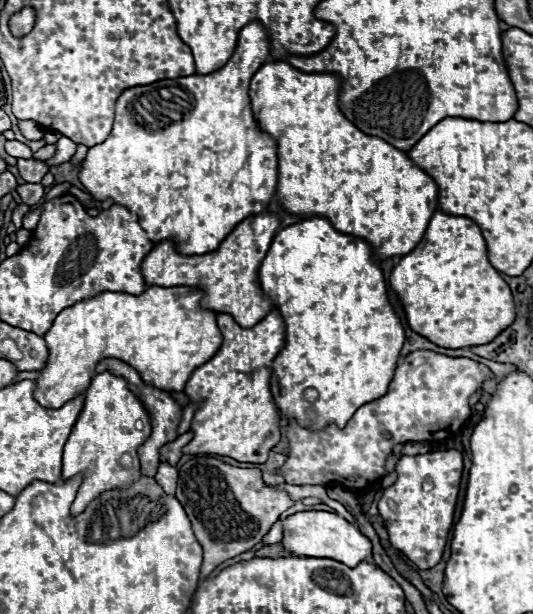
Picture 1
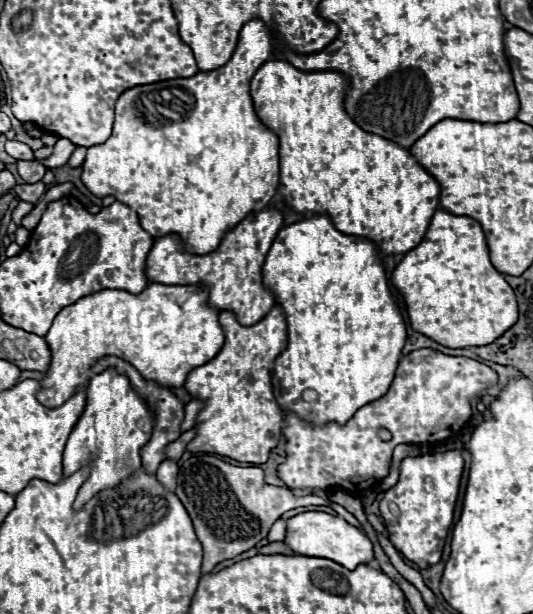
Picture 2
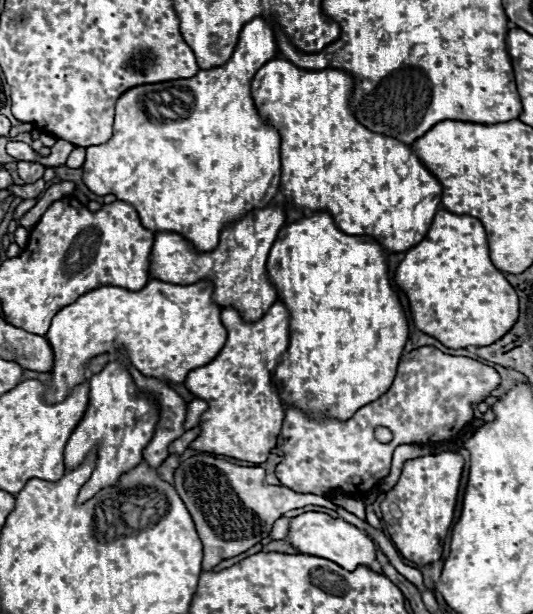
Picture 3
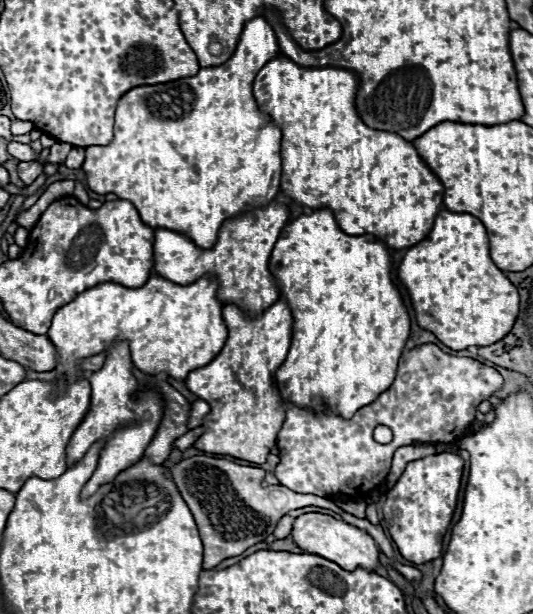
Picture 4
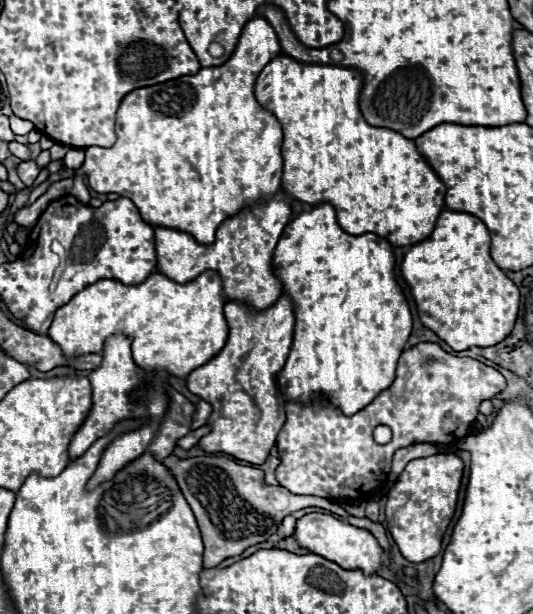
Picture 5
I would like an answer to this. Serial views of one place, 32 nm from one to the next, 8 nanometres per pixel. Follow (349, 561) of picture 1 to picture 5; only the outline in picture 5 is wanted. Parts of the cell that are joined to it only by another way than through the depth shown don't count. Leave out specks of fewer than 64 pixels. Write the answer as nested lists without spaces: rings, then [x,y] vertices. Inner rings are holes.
[[[318,512],[306,514],[300,520],[296,520],[296,528],[294,528],[292,536],[296,538],[296,542],[302,548],[310,550],[312,554],[324,556],[326,560],[336,562],[338,566],[342,566],[346,570],[358,570],[360,568],[366,574],[376,574],[382,568],[384,550],[380,548],[376,538],[368,530],[356,528],[356,526],[348,524],[348,522],[342,522],[342,520],[334,518],[334,516],[318,514]]]

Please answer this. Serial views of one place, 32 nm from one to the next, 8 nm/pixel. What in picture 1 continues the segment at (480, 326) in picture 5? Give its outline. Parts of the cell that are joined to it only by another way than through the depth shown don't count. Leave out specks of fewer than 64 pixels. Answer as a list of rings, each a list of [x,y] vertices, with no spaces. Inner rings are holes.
[[[436,212],[418,246],[390,274],[390,288],[404,306],[408,326],[442,348],[492,342],[514,322],[514,298],[500,272],[492,268],[476,222]]]

